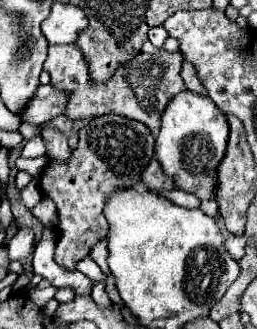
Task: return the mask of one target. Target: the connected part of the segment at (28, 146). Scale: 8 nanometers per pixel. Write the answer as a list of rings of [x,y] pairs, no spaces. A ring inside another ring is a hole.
[[[34,136],[32,140],[28,140],[22,149],[22,156],[25,158],[38,158],[44,156],[46,148],[40,136]]]

